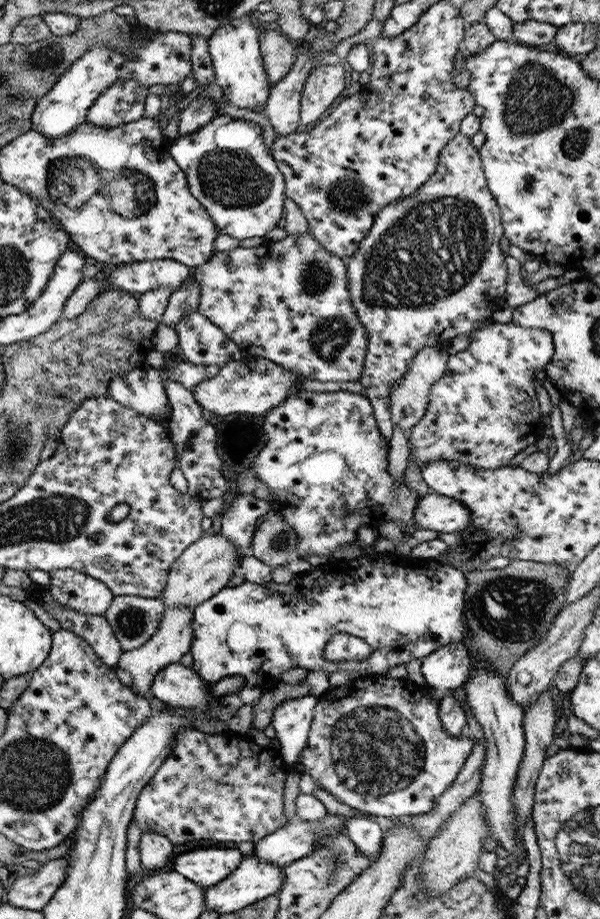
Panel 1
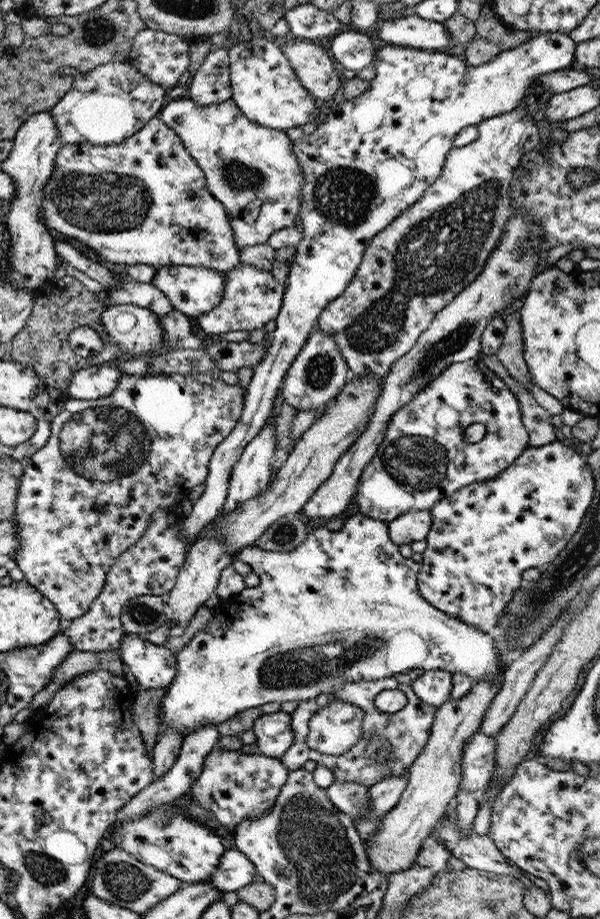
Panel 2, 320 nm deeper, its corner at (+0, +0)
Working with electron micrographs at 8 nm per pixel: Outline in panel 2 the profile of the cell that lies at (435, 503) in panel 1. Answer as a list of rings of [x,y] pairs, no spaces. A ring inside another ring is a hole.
[[[408,511],[387,523],[387,534],[396,545],[423,540],[431,524],[429,511]]]

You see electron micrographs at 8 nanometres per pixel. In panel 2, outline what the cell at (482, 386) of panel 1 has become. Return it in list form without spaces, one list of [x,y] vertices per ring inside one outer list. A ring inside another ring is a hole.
[[[477,358],[446,366],[418,390],[409,402],[391,414],[384,433],[383,442],[359,476],[354,494],[360,514],[387,523],[408,511],[429,511],[440,499],[463,489],[465,485],[495,478],[512,464],[528,444],[528,432],[521,422],[515,395],[505,386],[497,372],[491,372]],[[473,422],[482,424],[486,428],[485,434],[476,444],[465,444],[464,430]]]

